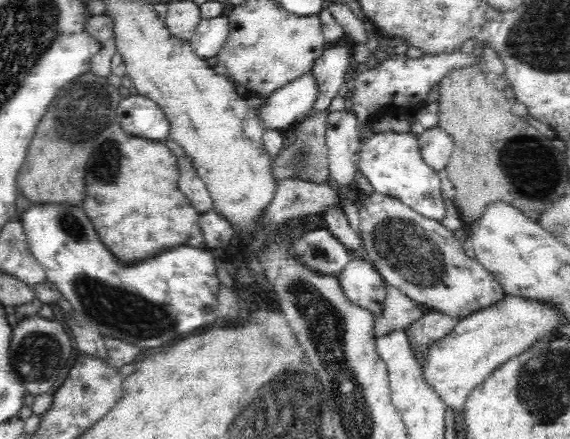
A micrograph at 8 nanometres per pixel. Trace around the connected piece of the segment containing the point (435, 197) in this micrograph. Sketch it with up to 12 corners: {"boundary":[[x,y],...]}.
{"boundary":[[373,132],[359,168],[373,189],[441,223],[440,180],[419,137]]}

